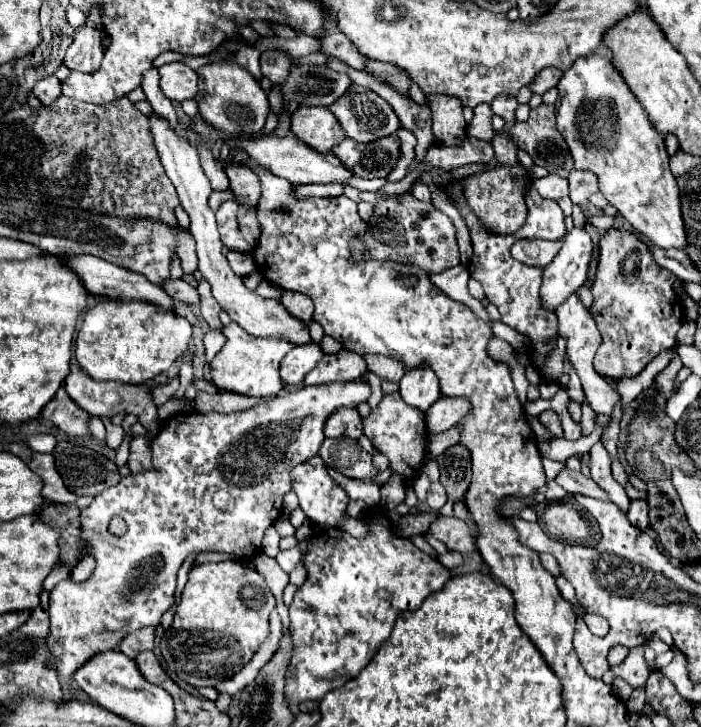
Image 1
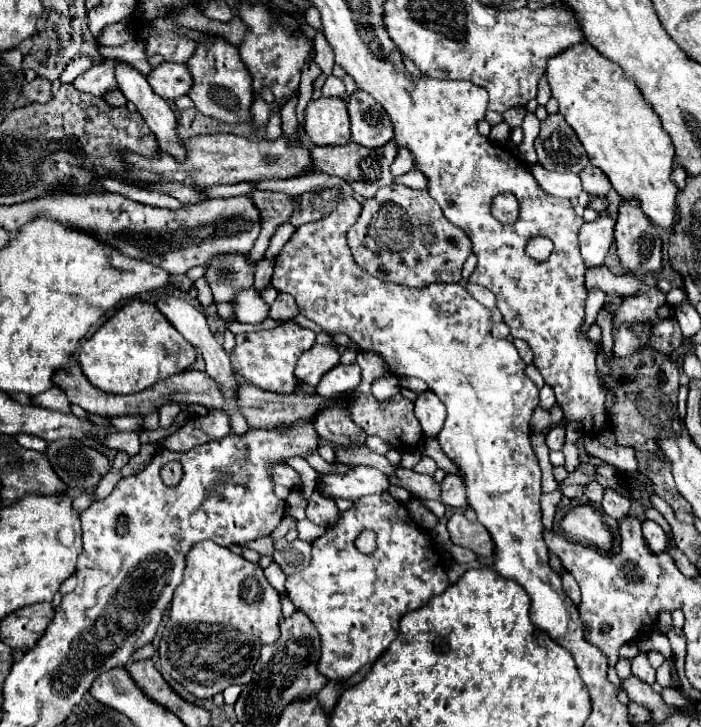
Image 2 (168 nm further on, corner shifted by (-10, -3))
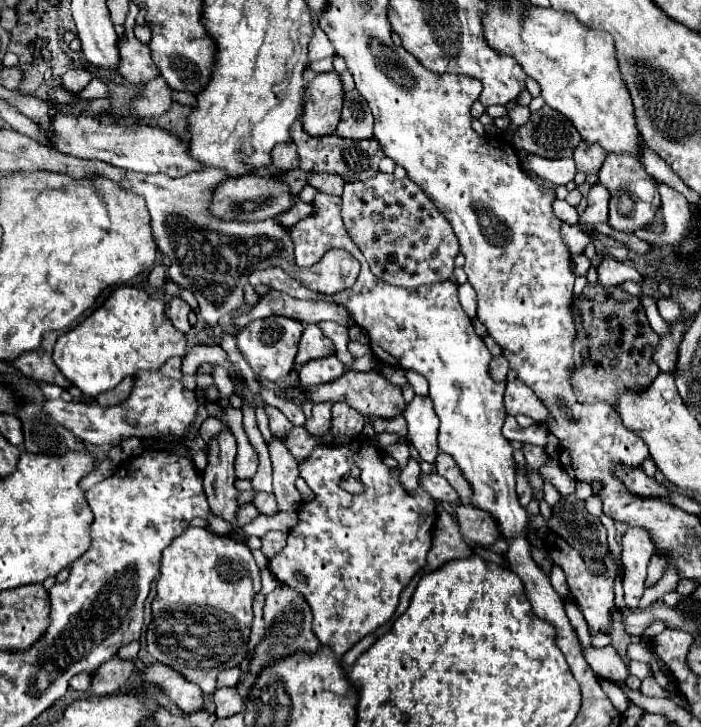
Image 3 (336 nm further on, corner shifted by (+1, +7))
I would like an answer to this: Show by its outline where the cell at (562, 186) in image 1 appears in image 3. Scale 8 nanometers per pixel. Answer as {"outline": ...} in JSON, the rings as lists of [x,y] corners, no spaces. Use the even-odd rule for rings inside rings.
{"outline":[[[529,154],[521,160],[521,164],[525,166],[527,172],[531,172],[533,176],[551,182],[555,186],[563,186],[567,182],[571,182],[575,178],[575,162],[573,158],[563,158],[563,160],[549,160],[549,158],[541,158],[535,154]]]}

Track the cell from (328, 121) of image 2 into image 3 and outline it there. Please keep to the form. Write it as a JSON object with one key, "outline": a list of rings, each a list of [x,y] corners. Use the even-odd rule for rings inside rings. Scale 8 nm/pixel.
{"outline":[[[337,72],[317,74],[309,86],[303,106],[303,130],[315,138],[335,134],[335,128],[341,120],[343,106],[343,88]]]}

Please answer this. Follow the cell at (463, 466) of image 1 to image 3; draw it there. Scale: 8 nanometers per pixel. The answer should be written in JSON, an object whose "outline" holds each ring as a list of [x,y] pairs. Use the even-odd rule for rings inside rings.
{"outline":[[[401,414],[395,416],[395,418],[391,418],[391,420],[377,418],[371,424],[373,424],[373,428],[377,432],[391,432],[391,434],[397,434],[401,440],[407,442],[407,422],[405,422],[405,418]]]}

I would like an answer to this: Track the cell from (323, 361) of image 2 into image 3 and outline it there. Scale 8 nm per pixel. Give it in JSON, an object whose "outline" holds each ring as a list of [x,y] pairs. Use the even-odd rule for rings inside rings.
{"outline":[[[307,326],[301,340],[299,340],[299,350],[297,350],[297,358],[295,364],[303,366],[315,358],[325,358],[331,356],[335,352],[331,340],[327,336],[323,336],[323,332],[317,326]]]}

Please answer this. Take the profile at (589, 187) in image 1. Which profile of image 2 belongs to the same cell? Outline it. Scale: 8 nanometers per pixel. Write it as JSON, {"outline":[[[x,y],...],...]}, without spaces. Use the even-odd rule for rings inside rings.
{"outline":[[[588,164],[582,172],[582,186],[590,196],[606,196],[612,190],[612,184],[608,180],[608,176],[604,176],[604,172],[592,164]]]}

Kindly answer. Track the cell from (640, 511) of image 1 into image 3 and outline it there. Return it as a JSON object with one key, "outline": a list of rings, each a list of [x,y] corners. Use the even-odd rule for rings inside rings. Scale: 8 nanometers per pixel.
{"outline":[[[629,526],[623,542],[621,542],[621,562],[625,566],[623,590],[627,608],[639,608],[639,600],[643,596],[643,582],[647,578],[647,564],[653,556],[653,542],[649,542],[649,534],[641,530],[641,526]]]}

